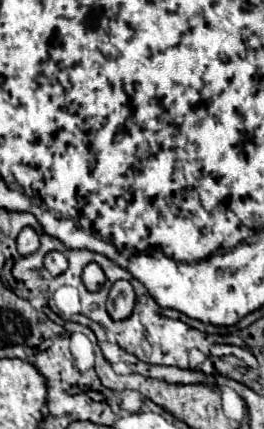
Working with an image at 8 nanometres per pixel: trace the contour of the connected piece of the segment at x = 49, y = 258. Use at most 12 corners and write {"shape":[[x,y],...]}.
{"shape":[[48,252],[44,268],[58,276],[66,270],[68,262],[62,252]]}

